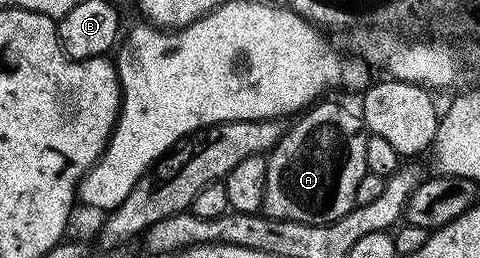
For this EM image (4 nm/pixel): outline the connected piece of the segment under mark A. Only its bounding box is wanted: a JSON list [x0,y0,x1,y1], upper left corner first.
[261,101,368,223]

